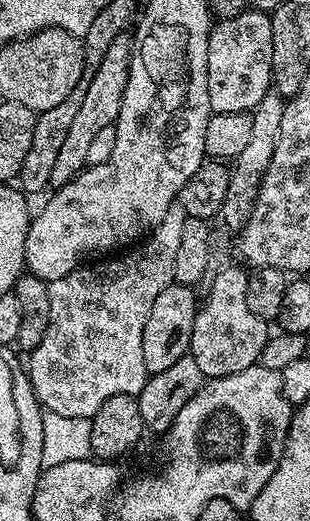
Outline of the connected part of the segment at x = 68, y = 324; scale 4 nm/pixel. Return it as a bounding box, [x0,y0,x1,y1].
[29,203,189,420]

